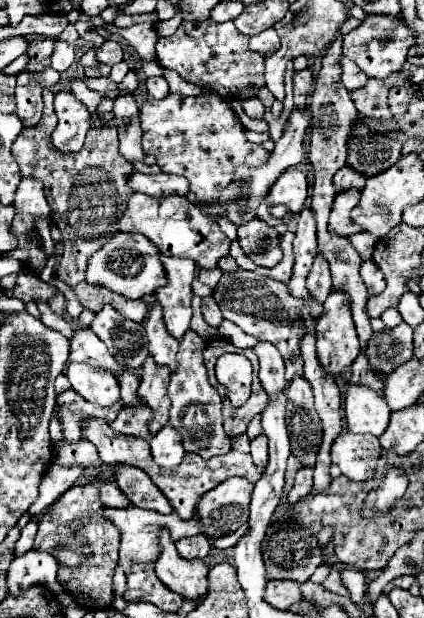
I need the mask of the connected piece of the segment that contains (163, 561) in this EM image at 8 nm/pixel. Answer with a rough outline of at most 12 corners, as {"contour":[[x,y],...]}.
{"contour":[[161,530],[157,578],[189,600],[205,596],[209,566],[181,558]]}

